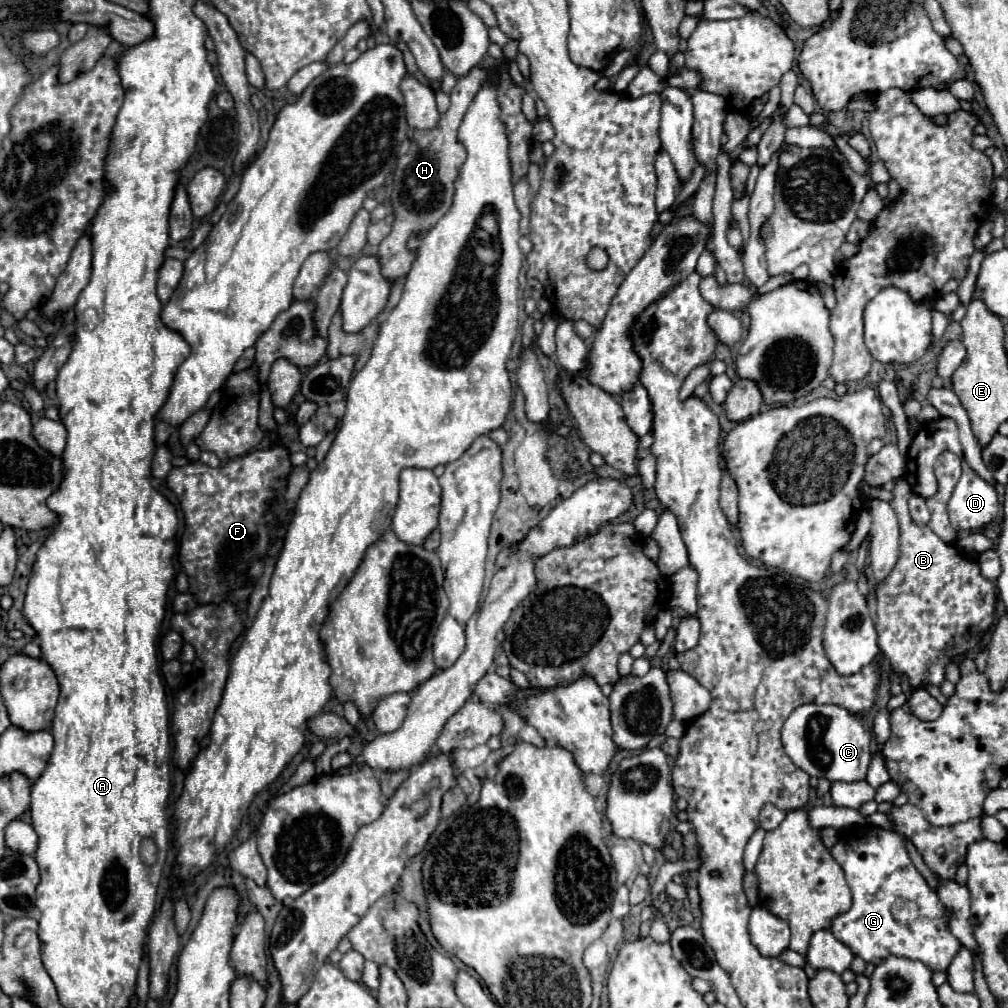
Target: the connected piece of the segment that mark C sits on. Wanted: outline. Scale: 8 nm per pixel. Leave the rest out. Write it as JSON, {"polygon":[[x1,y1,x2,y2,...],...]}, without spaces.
{"polygon":[[799,706,783,724,781,740,793,764,805,770,809,776,825,776,829,782,857,782,865,780,867,776,867,768,871,762,869,724,865,722,865,718,853,716,841,706]]}

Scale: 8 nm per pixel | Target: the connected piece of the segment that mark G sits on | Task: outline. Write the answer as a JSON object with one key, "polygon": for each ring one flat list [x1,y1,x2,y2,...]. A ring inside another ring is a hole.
{"polygon":[[863,826,839,834,831,854,841,864,853,894,853,906,831,922,835,938,871,964,879,964,889,956,901,956,923,962,931,972,945,972,961,942,949,930,947,908,939,902,937,892,927,886,913,866,905,848,905,836,877,826],[911,902,917,906,915,918,903,916,903,910,909,910]]}

